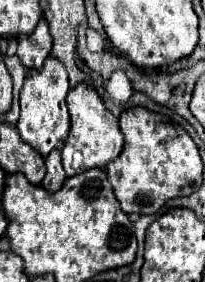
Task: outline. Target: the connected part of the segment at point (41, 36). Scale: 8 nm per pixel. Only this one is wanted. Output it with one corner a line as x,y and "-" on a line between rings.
41,20
29,36
19,36
17,40
19,40
17,56
23,62
23,66
39,70
45,58
51,54
51,42
53,42
47,20

